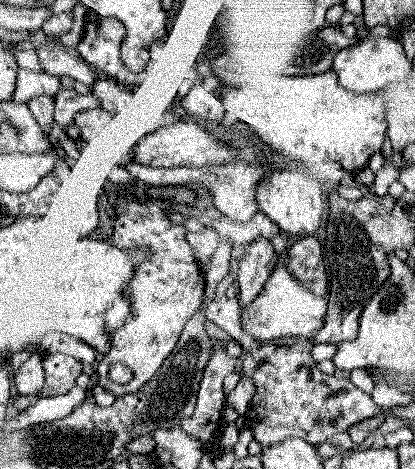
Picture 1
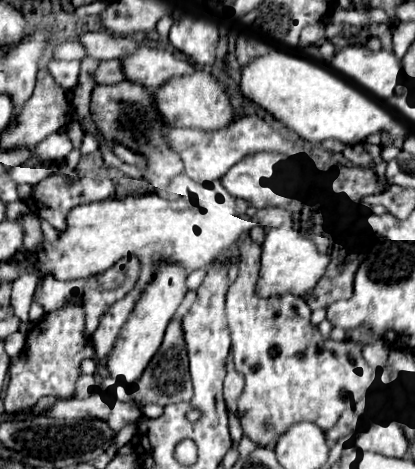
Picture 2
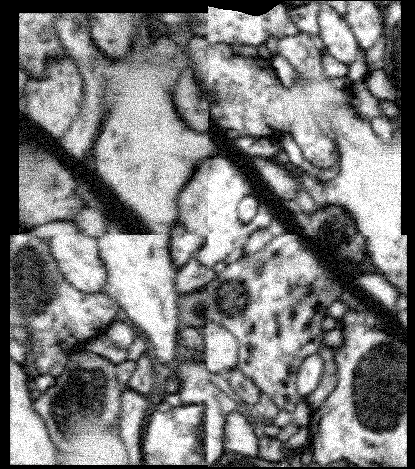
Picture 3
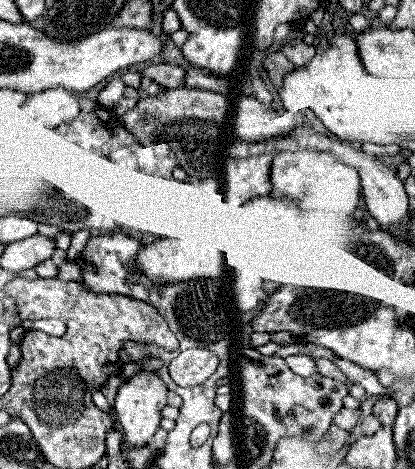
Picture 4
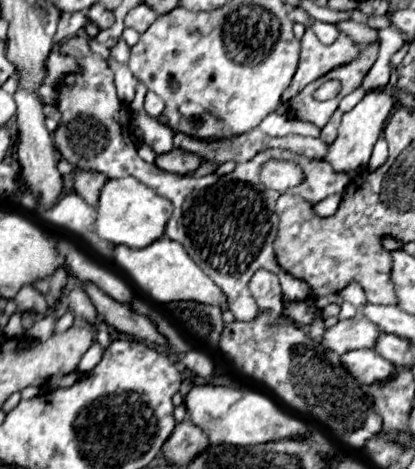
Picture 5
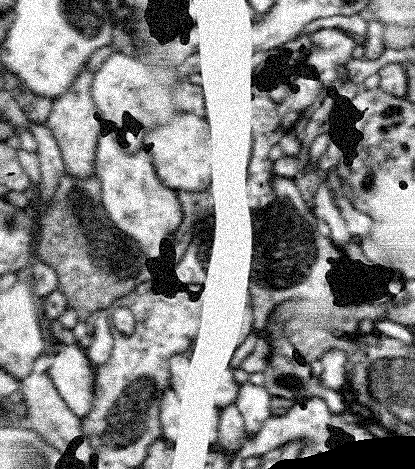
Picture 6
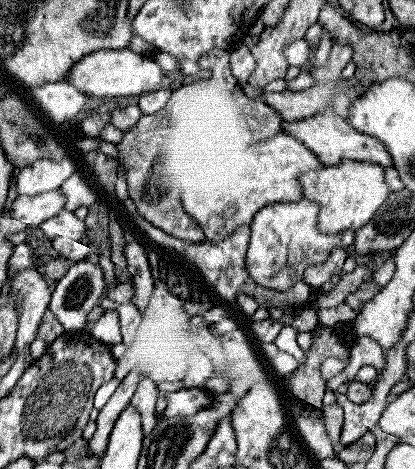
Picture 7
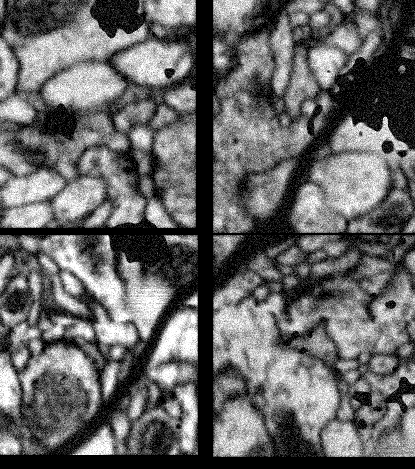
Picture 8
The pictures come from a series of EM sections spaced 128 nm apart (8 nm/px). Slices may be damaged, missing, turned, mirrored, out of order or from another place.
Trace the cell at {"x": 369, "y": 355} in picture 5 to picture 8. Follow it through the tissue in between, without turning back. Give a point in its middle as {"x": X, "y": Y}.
{"x": 40, "y": 186}

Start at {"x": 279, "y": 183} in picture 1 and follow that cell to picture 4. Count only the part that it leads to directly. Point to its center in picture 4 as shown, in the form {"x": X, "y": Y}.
{"x": 314, "y": 176}

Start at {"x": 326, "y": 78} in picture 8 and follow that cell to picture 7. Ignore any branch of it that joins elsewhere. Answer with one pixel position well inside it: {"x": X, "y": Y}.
{"x": 298, "y": 54}

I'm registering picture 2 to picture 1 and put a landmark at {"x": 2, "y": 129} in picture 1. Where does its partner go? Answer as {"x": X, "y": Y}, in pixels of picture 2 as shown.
{"x": 1, "y": 114}

